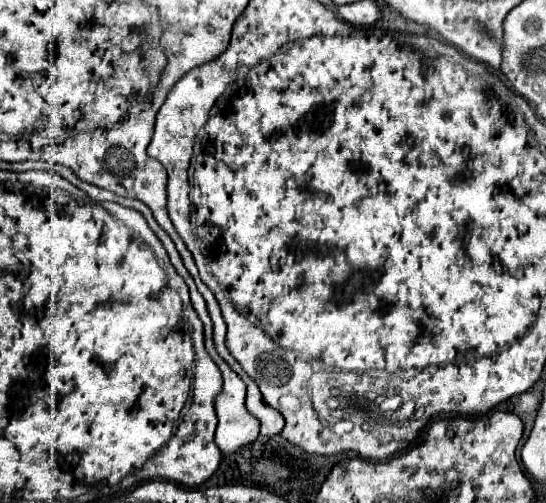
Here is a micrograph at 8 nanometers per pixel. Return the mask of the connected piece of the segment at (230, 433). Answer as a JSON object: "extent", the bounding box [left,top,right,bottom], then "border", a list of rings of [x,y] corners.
{"extent":[47,164,259,458],"border":[[[47,164],[47,170],[53,170],[53,172],[57,172],[59,176],[63,176],[65,180],[69,180],[73,186],[77,186],[77,188],[81,188],[89,198],[93,198],[95,202],[105,202],[105,200],[109,200],[109,202],[117,202],[117,204],[121,204],[121,206],[129,206],[129,208],[135,208],[135,210],[139,210],[143,216],[145,216],[145,220],[147,220],[147,224],[149,224],[149,228],[157,234],[157,238],[161,238],[163,240],[163,246],[165,246],[165,250],[167,250],[167,254],[169,254],[169,258],[171,258],[171,264],[175,266],[175,270],[179,272],[179,276],[185,280],[185,284],[189,286],[189,292],[191,292],[191,304],[193,304],[193,308],[195,308],[195,312],[197,312],[197,316],[201,318],[201,322],[203,322],[203,326],[205,326],[205,350],[207,350],[207,354],[211,356],[211,360],[219,366],[219,370],[221,370],[221,376],[223,376],[223,390],[221,390],[221,394],[217,396],[217,402],[215,402],[215,408],[217,408],[217,418],[219,418],[219,424],[217,424],[217,432],[215,432],[215,442],[217,442],[217,446],[219,446],[219,450],[221,450],[221,454],[223,454],[223,458],[225,456],[229,456],[229,454],[233,454],[235,450],[239,450],[239,448],[245,448],[247,444],[251,444],[251,442],[255,442],[257,440],[257,436],[259,436],[259,420],[255,418],[255,416],[251,416],[249,412],[247,412],[247,408],[245,408],[245,382],[221,360],[221,356],[217,354],[217,350],[215,350],[215,346],[213,346],[213,324],[211,324],[211,318],[209,318],[209,314],[207,314],[207,308],[205,308],[205,300],[199,296],[199,292],[197,292],[197,286],[195,286],[195,282],[193,282],[193,278],[191,278],[191,274],[185,270],[185,266],[183,266],[183,262],[181,262],[181,256],[179,256],[179,252],[177,252],[177,248],[175,248],[175,244],[173,244],[173,240],[167,236],[167,232],[155,222],[155,218],[153,218],[153,214],[151,214],[151,210],[143,204],[143,202],[139,202],[139,200],[133,200],[133,198],[121,198],[121,196],[117,196],[117,194],[113,194],[113,192],[107,192],[107,190],[103,190],[103,188],[97,188],[97,186],[93,186],[93,184],[87,184],[87,182],[81,182],[69,168],[65,168],[65,166],[59,166],[59,164]]]}

